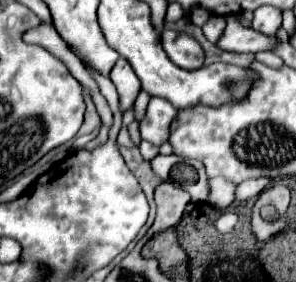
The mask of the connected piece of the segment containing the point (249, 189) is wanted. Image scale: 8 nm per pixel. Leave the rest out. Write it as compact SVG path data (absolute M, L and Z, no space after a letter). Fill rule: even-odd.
M251 178L251 180L245 180L245 182L241 182L241 184L237 186L237 190L235 190L235 200L237 200L237 202L249 200L249 198L257 196L261 190L265 190L269 184L271 184L269 178L257 178L257 180Z

